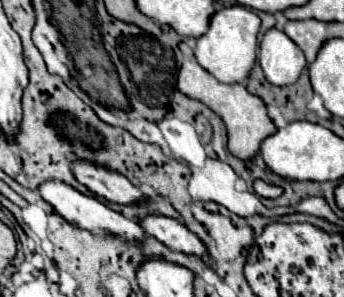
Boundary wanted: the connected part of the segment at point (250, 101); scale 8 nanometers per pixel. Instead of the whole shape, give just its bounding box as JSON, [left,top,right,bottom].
[178,50,276,160]

